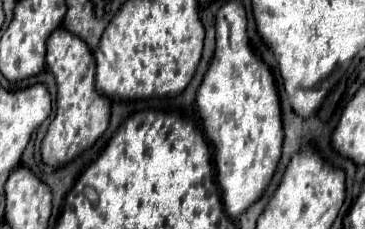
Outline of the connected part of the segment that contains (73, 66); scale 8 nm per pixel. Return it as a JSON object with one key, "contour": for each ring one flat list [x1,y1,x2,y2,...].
{"contour":[[59,27,47,41,47,69,57,81,57,115,41,141,41,161,63,167,89,149,107,129,111,99,95,91,95,57,85,41]]}

